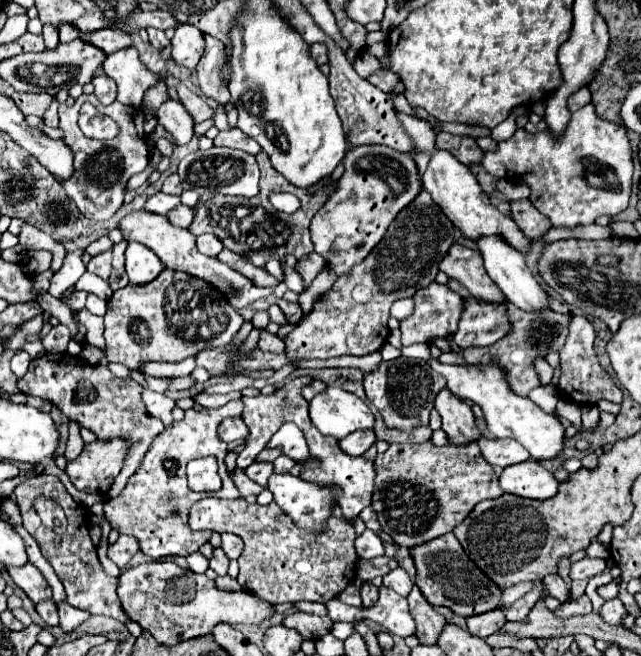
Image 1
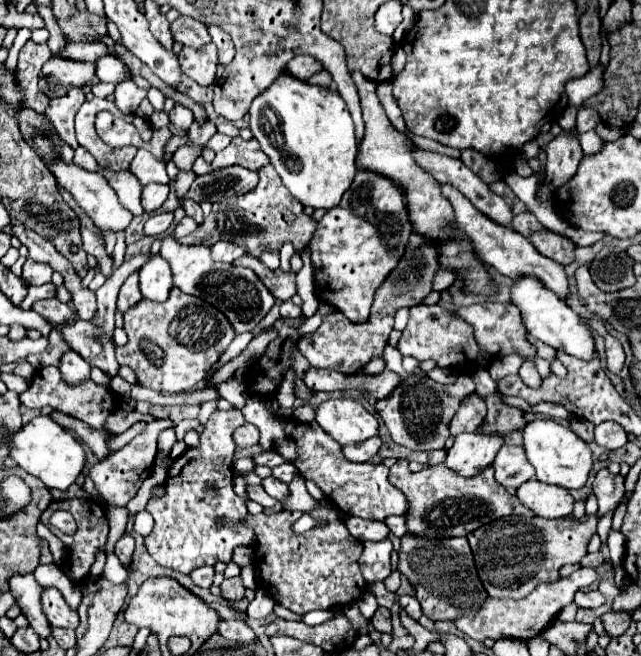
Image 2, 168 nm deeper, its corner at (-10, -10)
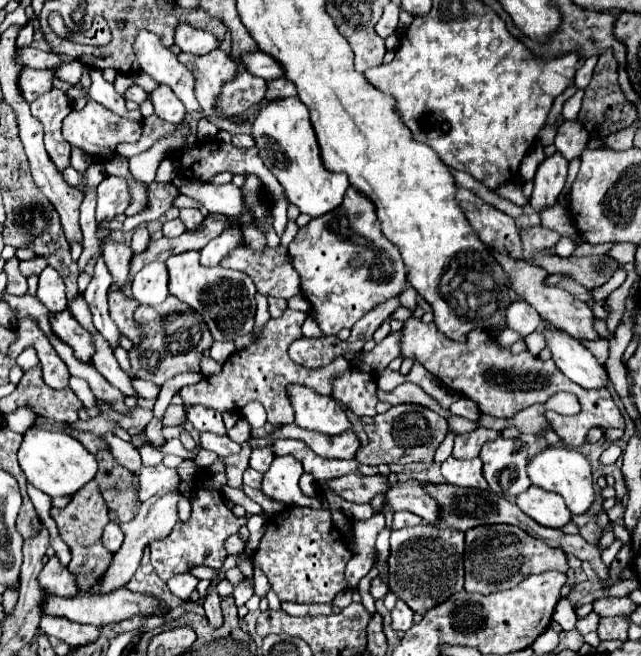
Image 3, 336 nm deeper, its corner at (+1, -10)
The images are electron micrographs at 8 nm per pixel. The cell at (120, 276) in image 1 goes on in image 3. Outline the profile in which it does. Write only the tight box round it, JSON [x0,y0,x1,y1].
[110,291,142,345]

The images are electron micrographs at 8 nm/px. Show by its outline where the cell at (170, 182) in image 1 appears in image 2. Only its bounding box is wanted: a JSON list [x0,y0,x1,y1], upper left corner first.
[181,199,203,223]

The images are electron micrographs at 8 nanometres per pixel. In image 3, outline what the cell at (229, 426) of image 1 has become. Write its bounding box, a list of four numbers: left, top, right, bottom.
[228,419,250,443]

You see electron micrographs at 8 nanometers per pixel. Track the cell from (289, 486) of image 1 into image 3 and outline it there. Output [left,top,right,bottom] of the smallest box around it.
[244,467,262,489]

